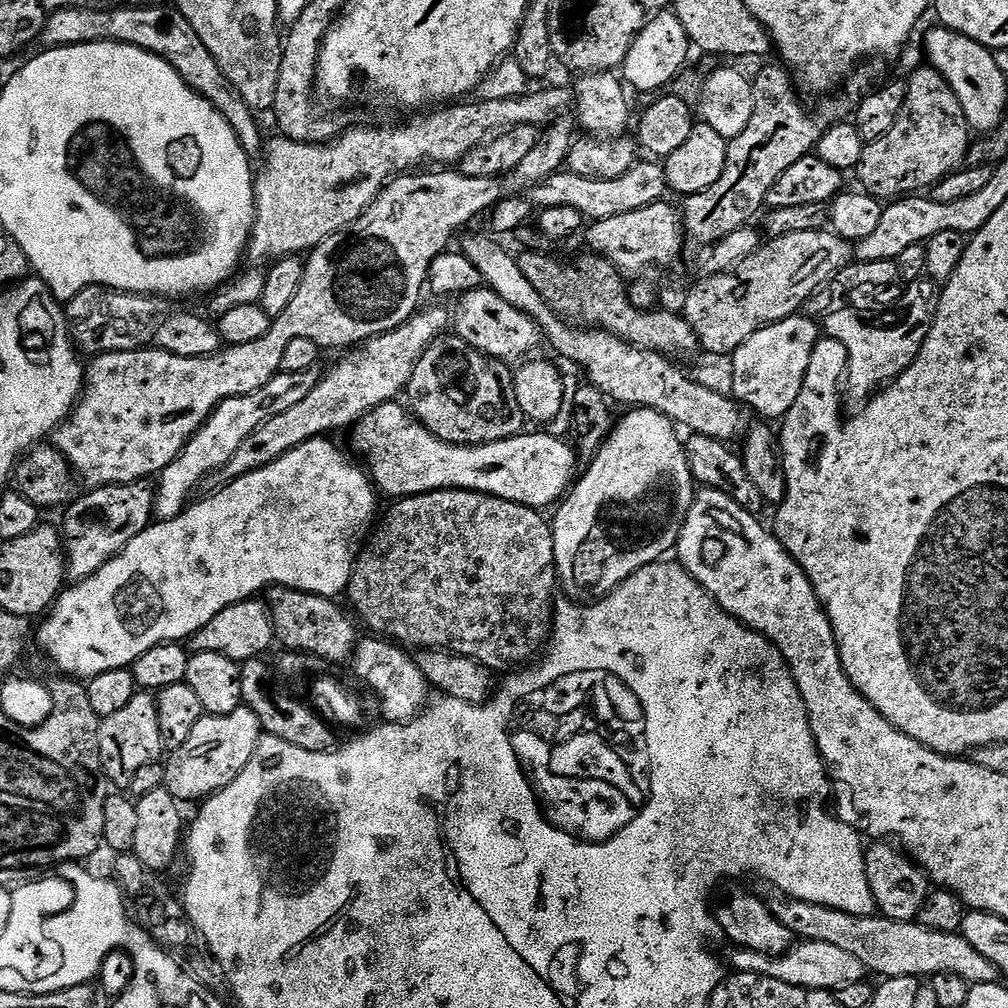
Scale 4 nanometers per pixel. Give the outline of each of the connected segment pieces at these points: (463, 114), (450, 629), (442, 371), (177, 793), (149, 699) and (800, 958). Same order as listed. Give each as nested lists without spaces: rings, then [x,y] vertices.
[[[571,87],[540,88],[537,92],[529,90],[518,98],[472,99],[437,107],[431,111],[434,113],[430,116],[402,128],[352,128],[349,132],[347,129],[327,144],[303,144],[297,140],[289,140],[287,136],[273,135],[273,140],[266,144],[264,165],[261,168],[259,165],[254,176],[256,222],[252,225],[252,238],[246,249],[247,259],[252,259],[256,264],[267,265],[269,262],[281,260],[283,256],[311,252],[326,238],[343,232],[361,219],[364,211],[376,201],[390,178],[423,169],[425,166],[459,165],[460,160],[470,154],[470,150],[494,138],[502,138],[502,134],[510,134],[510,130],[518,130],[518,126],[543,129],[553,120],[561,119],[567,113],[564,112],[567,108],[569,111],[573,107],[574,92]]]
[[[444,488],[440,492],[405,496],[397,499],[393,504],[396,505],[385,514],[384,521],[382,516],[378,527],[371,533],[366,547],[356,557],[356,564],[352,568],[352,581],[348,583],[346,599],[356,607],[355,615],[359,621],[362,624],[364,622],[372,631],[369,633],[389,642],[407,646],[409,649],[416,648],[415,650],[453,652],[456,656],[477,660],[496,674],[504,674],[527,665],[549,643],[552,635],[552,614],[554,601],[558,596],[558,577],[551,523],[547,519],[543,520],[540,517],[543,515],[537,509],[527,508],[525,504],[510,502],[497,496],[487,496],[481,492],[467,492],[461,488]]]
[[[455,334],[434,341],[418,358],[406,389],[411,415],[447,444],[489,444],[521,435],[526,421],[514,398],[513,369],[505,361],[482,354]]]
[[[241,707],[230,714],[221,716],[204,715],[194,726],[190,738],[182,742],[182,746],[171,749],[164,764],[164,787],[167,788],[177,802],[196,800],[203,802],[208,797],[221,792],[252,760],[260,746],[262,729],[254,710]]]
[[[143,690],[137,691],[136,696],[130,698],[130,703],[123,710],[118,710],[118,714],[103,717],[100,722],[98,746],[104,775],[115,787],[116,784],[120,787],[117,789],[131,789],[134,774],[138,774],[138,770],[142,770],[142,766],[157,763],[166,752],[162,729],[158,726],[155,695]]]
[[[806,940],[793,943],[792,949],[781,956],[759,956],[749,948],[736,948],[733,951],[732,968],[738,972],[753,972],[759,976],[778,978],[778,982],[786,982],[799,988],[818,988],[835,990],[847,984],[858,984],[865,979],[866,970],[854,954],[842,950],[838,946],[830,946],[830,942],[814,942]]]

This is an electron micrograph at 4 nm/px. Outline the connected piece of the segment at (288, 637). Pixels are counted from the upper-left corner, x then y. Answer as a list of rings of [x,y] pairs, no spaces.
[[[273,586],[267,589],[266,603],[272,613],[272,625],[276,628],[276,640],[281,644],[281,649],[324,656],[333,666],[339,666],[343,660],[344,663],[351,661],[358,643],[358,624],[351,615],[348,617],[336,605],[335,599],[303,592],[297,588]]]

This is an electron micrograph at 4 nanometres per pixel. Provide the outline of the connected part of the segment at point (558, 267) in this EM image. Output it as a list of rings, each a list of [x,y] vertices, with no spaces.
[[[544,250],[524,251],[518,256],[522,274],[526,274],[530,286],[534,286],[534,290],[538,290],[544,301],[563,319],[580,326],[603,328],[646,352],[673,354],[700,348],[700,340],[683,315],[634,306],[628,297],[629,285],[624,284],[625,277],[606,258],[587,254],[567,260],[564,256],[547,256]]]

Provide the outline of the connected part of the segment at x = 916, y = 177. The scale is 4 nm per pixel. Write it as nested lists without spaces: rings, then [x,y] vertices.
[[[923,67],[913,76],[907,77],[906,102],[902,102],[898,122],[894,122],[894,126],[890,126],[890,130],[886,130],[882,138],[878,138],[872,144],[865,144],[862,158],[854,170],[854,176],[860,179],[859,187],[881,202],[891,202],[931,189],[932,185],[937,184],[942,178],[957,171],[965,163],[968,155],[970,118],[962,114],[962,106],[943,74],[934,67]]]

